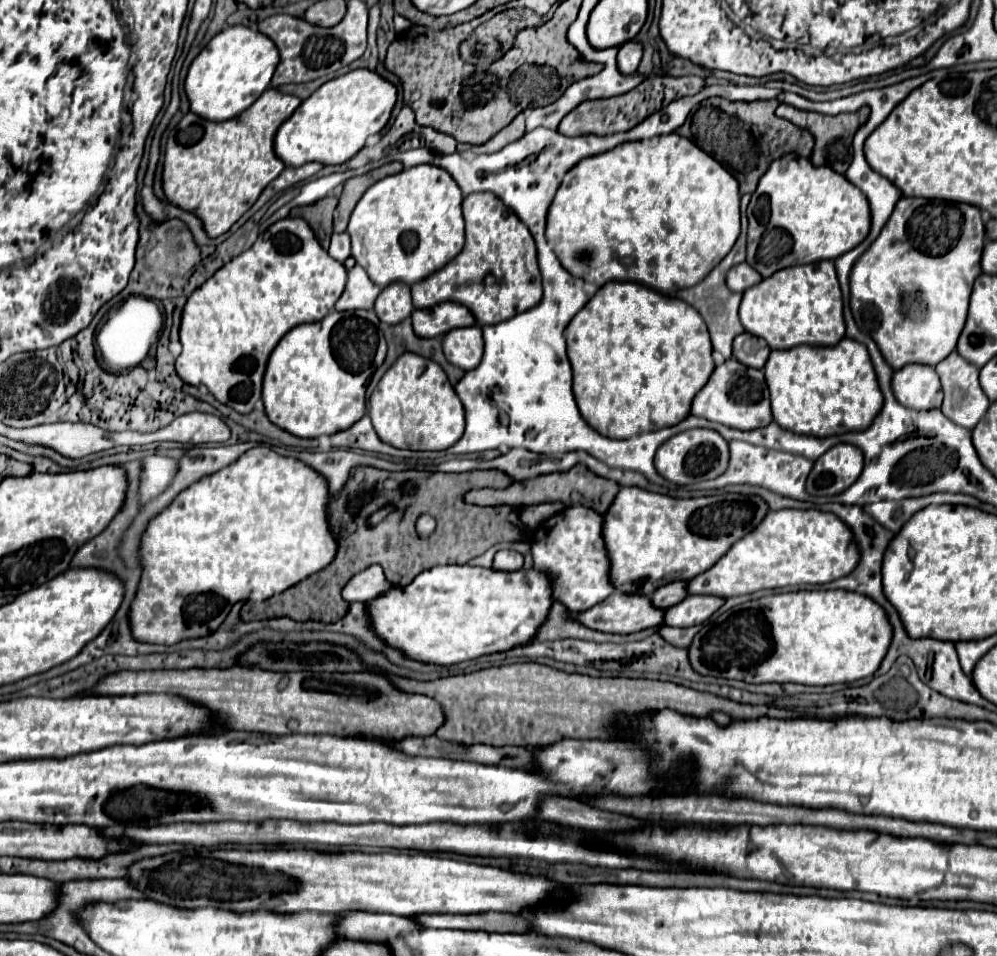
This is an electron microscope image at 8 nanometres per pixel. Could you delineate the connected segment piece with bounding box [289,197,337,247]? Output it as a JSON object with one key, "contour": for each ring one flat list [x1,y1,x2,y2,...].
{"contour":[[325,197,313,205,295,207,289,215,305,219,311,225,311,229,315,231,319,243,323,247,329,247,329,237,333,233,333,211,335,211,335,207,337,207,337,199]]}

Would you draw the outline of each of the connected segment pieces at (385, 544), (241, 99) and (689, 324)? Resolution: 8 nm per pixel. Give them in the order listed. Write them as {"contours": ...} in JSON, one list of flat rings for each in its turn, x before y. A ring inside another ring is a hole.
{"contours":[[[355,467,345,489,341,493,335,493,329,503,331,529,339,539,339,551,333,563,327,565,323,571,307,577,303,583,271,599,265,599,261,603,247,601,241,609,241,619,255,621,271,617,291,617,295,621,315,619,323,623,335,623,343,619,345,611,349,609,349,603,341,597,343,587,353,575,371,565,381,565,387,581,393,587,405,587,429,567,465,565,469,559,485,553,489,547,501,541,531,541,533,531,519,521,517,507,477,507,467,505,463,499,469,489,495,489,499,485,505,485,505,479,511,477,497,469,467,473,433,473,409,469,401,473,391,473,375,467],[381,505,397,505,397,509,379,525,369,527,365,521,365,513,375,513,377,509,381,509],[423,513,429,513,437,521,437,527,429,537,419,537,415,531,417,519]],[[245,25,225,27,209,41,207,47,203,47,203,51,193,59,189,67,185,93,189,97,191,111,213,121,233,119,235,115,251,107,269,87,277,63,277,45,267,35]],[[609,281,605,283,587,303,585,307,575,315,573,321,569,321,567,329,565,329,565,339,567,339,567,357,571,361,573,367,573,395,577,401,577,407,583,415,583,419,597,429,601,435,605,437,617,437,617,439,625,439,625,437,633,437,641,431,657,431,663,427,671,427,675,423,679,423,681,419,685,419,685,415,689,415,689,407,691,407,691,399,695,397,695,393,707,383,715,363,711,357,711,341,709,341,709,333,705,327,705,321,701,319,701,315,697,313,697,309,689,307,689,303,685,303,683,299,671,299,655,289,649,289,645,285,639,283,629,283,629,281]]]}

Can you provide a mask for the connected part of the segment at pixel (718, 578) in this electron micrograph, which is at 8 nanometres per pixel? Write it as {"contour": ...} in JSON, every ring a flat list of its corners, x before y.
{"contour":[[781,509,769,511,767,517,749,535,739,539,709,571,693,577,689,593,735,597,761,589,781,589,789,585,823,585,841,579,857,567,857,545,851,541,849,527,817,509]]}

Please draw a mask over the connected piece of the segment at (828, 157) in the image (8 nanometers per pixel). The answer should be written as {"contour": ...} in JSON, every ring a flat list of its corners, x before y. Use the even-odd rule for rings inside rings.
{"contour":[[781,103,777,107,777,117,787,119,787,121,795,123,797,127,803,127,803,129,813,133,813,137,815,137,815,147,813,147,813,153,811,153,811,163,813,165,827,165,827,167,831,167,837,173,845,173,849,163,851,163,851,159,853,159,853,147,851,147,853,135,867,121,869,107,865,105,865,107,861,107,855,113,821,115,821,113,813,113,813,111,797,111,795,107,789,107,789,105]]}

